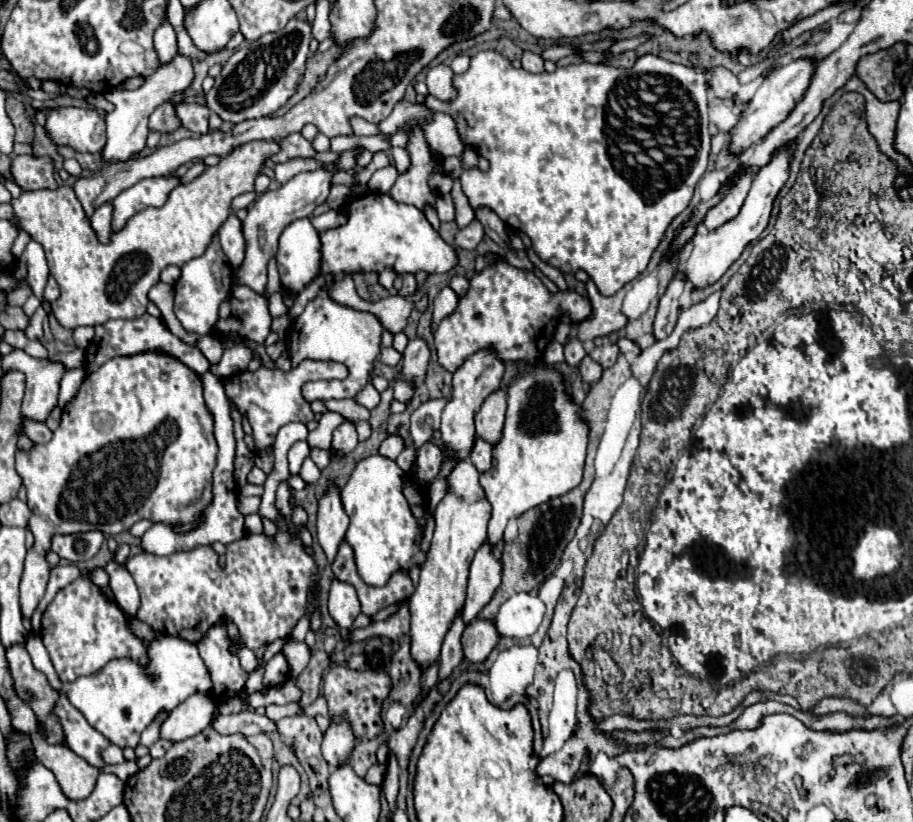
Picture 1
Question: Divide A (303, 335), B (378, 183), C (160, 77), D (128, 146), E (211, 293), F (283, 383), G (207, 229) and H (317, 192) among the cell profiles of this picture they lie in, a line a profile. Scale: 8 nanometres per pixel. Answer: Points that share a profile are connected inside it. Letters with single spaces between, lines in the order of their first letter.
A
B
C D
E
F
G
H

